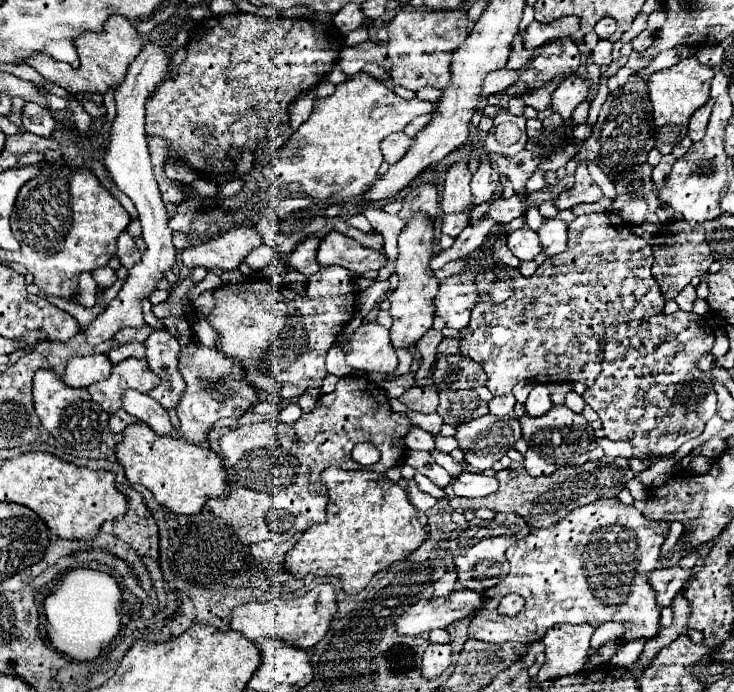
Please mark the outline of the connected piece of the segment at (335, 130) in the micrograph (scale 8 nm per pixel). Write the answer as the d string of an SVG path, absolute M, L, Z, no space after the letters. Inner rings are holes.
M359 73L353 79L339 83L331 97L315 101L311 117L289 137L289 141L285 143L281 153L271 151L269 145L261 145L259 151L257 151L257 163L261 165L263 175L277 185L297 181L297 183L303 185L303 191L309 197L317 197L317 199L341 197L341 199L347 199L347 197L353 197L353 195L367 191L377 181L377 173L379 173L379 167L383 163L381 141L395 131L403 131L415 117L425 115L425 113L435 113L435 109L437 109L437 101L431 103L431 101L423 101L419 97L403 99L403 97L395 95L391 89L387 89L373 75Z

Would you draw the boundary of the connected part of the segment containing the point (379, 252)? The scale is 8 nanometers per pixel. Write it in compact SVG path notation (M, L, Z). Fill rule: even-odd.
M329 231L319 245L319 265L341 265L355 275L371 269L381 269L387 265L387 255L383 249L363 247L357 239L347 237L339 231Z

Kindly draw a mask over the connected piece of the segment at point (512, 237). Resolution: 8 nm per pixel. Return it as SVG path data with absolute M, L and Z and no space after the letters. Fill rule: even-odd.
M525 223L521 229L509 233L507 245L509 245L509 249L513 251L513 255L515 255L517 259L527 259L527 261L529 261L529 259L535 259L535 255L543 251L537 233L531 231L527 223Z

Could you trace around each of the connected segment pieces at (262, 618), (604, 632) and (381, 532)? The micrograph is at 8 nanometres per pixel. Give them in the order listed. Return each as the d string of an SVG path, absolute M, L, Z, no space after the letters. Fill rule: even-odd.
M331 583L317 585L313 591L305 593L299 599L271 599L265 603L245 603L239 605L229 619L229 627L233 631L243 633L247 639L257 641L261 637L275 637L275 639L285 639L301 649L313 647L319 643L331 625L331 619L337 613L337 597L335 597L335 587Z
M603 623L597 627L597 631L591 637L591 647L601 647L609 641L615 641L623 635L623 631L627 631L627 627L623 623Z
M329 467L321 473L321 481L329 491L327 521L311 525L289 551L289 555L285 555L285 569L295 577L305 577L307 573L333 575L341 579L345 593L355 595L367 587L377 571L385 569L393 561L407 559L429 537L429 525L423 525L419 521L417 509L409 501L407 489L399 483L389 481L385 475L377 475L373 471L345 471L339 467Z

